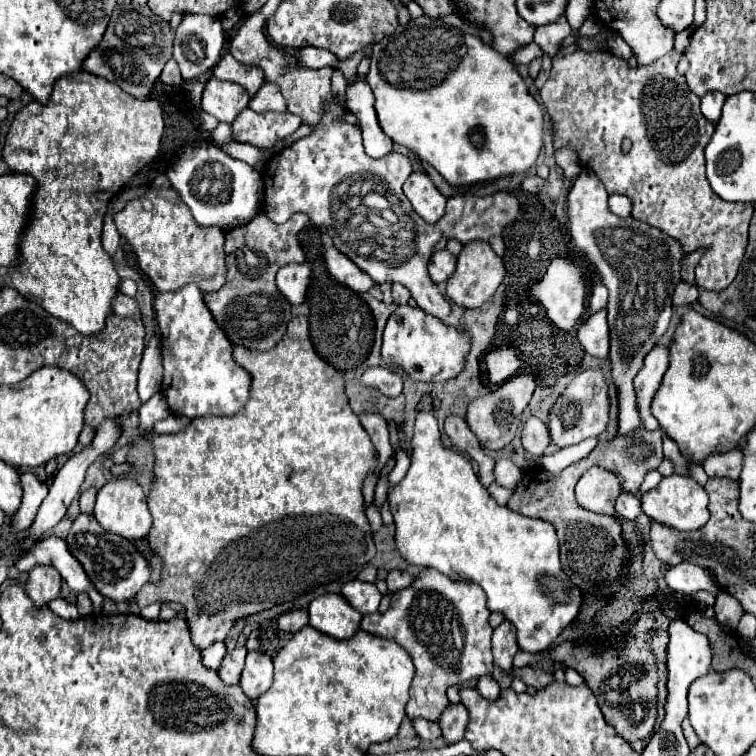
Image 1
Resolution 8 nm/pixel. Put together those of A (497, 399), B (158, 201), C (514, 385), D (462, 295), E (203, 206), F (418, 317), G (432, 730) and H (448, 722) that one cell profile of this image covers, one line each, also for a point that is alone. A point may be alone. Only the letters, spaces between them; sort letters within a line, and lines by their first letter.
A C
B
D
E
F
G
H

